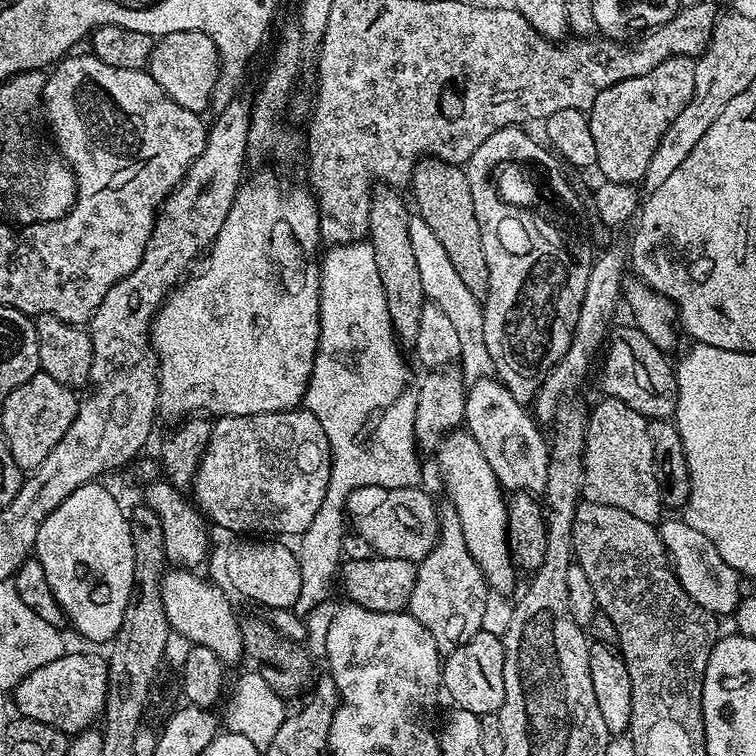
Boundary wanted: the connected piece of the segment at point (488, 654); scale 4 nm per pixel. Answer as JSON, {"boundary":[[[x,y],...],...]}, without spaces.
{"boundary":[[[481,630],[474,634],[474,638],[470,638],[470,642],[458,646],[458,650],[447,653],[442,664],[442,688],[445,693],[448,691],[449,698],[453,700],[451,703],[462,710],[470,710],[478,717],[491,712],[499,713],[504,701],[504,642],[497,633],[495,636],[488,631]]]}

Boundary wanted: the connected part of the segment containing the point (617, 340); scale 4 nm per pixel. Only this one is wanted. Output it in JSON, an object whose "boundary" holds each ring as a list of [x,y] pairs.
{"boundary":[[[613,327],[607,337],[608,357],[600,368],[600,384],[611,399],[626,402],[630,410],[638,410],[638,414],[649,420],[667,420],[676,410],[676,374],[673,365],[670,360],[668,364],[664,357],[667,356],[665,349],[654,346],[654,342],[650,342],[640,328],[627,327]]]}

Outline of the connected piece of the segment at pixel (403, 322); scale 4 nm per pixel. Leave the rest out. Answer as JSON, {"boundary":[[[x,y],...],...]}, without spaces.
{"boundary":[[[380,186],[372,192],[366,240],[374,250],[374,262],[378,262],[378,278],[382,278],[392,332],[401,345],[412,346],[418,338],[418,318],[424,309],[426,295],[410,242],[410,213],[403,198],[396,192],[399,191],[392,186]]]}

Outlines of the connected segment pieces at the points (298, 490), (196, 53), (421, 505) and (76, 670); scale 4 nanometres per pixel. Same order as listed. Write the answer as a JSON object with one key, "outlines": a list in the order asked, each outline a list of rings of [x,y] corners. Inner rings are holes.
{"outlines":[[[[293,410],[286,412],[260,413],[257,416],[221,416],[212,425],[210,442],[200,459],[200,465],[196,471],[194,489],[196,488],[196,498],[199,509],[205,517],[208,516],[220,528],[225,528],[228,532],[244,532],[240,534],[259,534],[264,538],[288,538],[286,536],[303,537],[308,531],[308,527],[314,522],[322,502],[326,498],[326,486],[330,482],[330,470],[332,469],[332,451],[322,430],[322,422],[314,418],[314,414],[307,410]]],[[[178,30],[159,37],[153,43],[152,53],[146,65],[146,71],[152,75],[154,82],[178,106],[201,114],[209,111],[211,94],[215,79],[219,74],[219,54],[216,53],[217,41],[198,30]]],[[[413,486],[411,488],[394,488],[383,493],[384,497],[365,514],[360,520],[360,536],[373,548],[373,553],[376,556],[385,556],[386,558],[406,558],[407,560],[422,561],[430,554],[430,550],[436,545],[436,537],[440,534],[440,514],[438,504],[435,504],[426,493],[423,492],[423,487]]],[[[69,651],[62,658],[54,658],[54,662],[46,662],[46,666],[38,666],[38,670],[16,683],[14,708],[23,719],[54,726],[65,734],[81,733],[101,719],[107,682],[108,661],[103,655],[87,656],[84,652]]]]}

